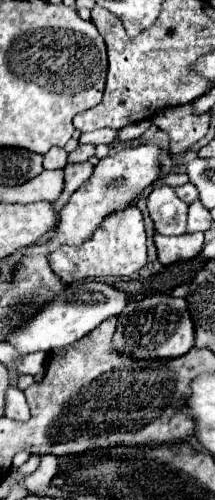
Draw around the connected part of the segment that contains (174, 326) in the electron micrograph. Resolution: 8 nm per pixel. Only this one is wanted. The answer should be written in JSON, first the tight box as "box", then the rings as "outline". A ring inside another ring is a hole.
{"box":[114,293,194,357],"outline":[[[166,293],[150,295],[142,301],[130,303],[118,315],[118,329],[114,333],[114,347],[132,357],[180,357],[194,347],[194,323],[186,305],[186,299]]]}

